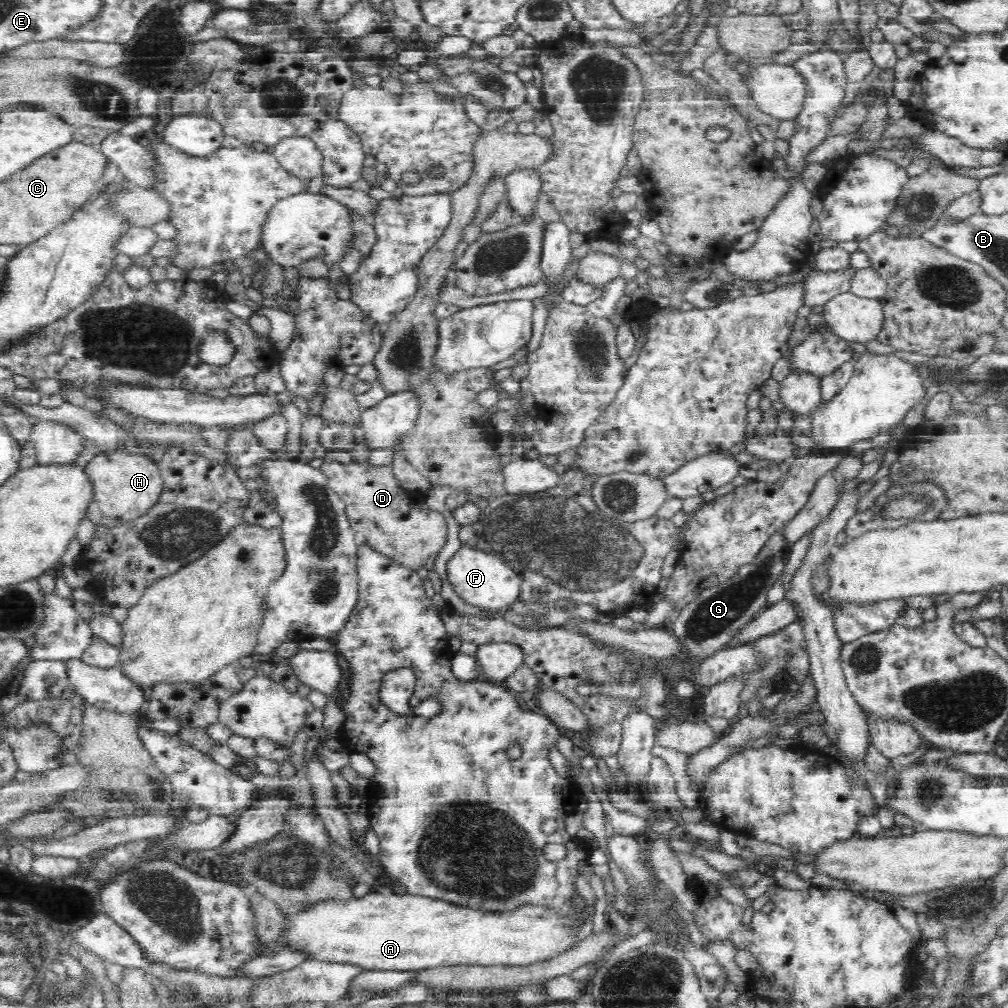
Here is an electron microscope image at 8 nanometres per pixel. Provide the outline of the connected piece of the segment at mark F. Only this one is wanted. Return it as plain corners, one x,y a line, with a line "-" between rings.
461,547
447,562
447,578
454,592
470,606
480,608
486,614
511,613
512,604
520,601
522,581
510,565
494,553
481,551
476,548

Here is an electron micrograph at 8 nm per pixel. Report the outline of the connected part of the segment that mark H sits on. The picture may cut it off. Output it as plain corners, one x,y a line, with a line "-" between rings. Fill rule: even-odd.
102,452
86,466
94,482
95,499
88,507
88,519
98,528
120,528
142,518
159,503
164,492
160,469
149,458
138,452

